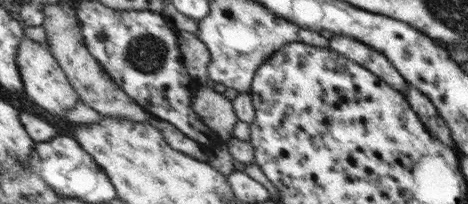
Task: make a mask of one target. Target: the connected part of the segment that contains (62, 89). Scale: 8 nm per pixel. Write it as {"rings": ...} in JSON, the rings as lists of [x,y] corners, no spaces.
{"rings":[[[24,37],[18,52],[19,68],[25,83],[26,94],[30,100],[52,115],[66,116],[66,112],[75,108],[80,102],[80,96],[69,82],[67,74],[53,53],[51,47],[45,48],[39,42]]]}

